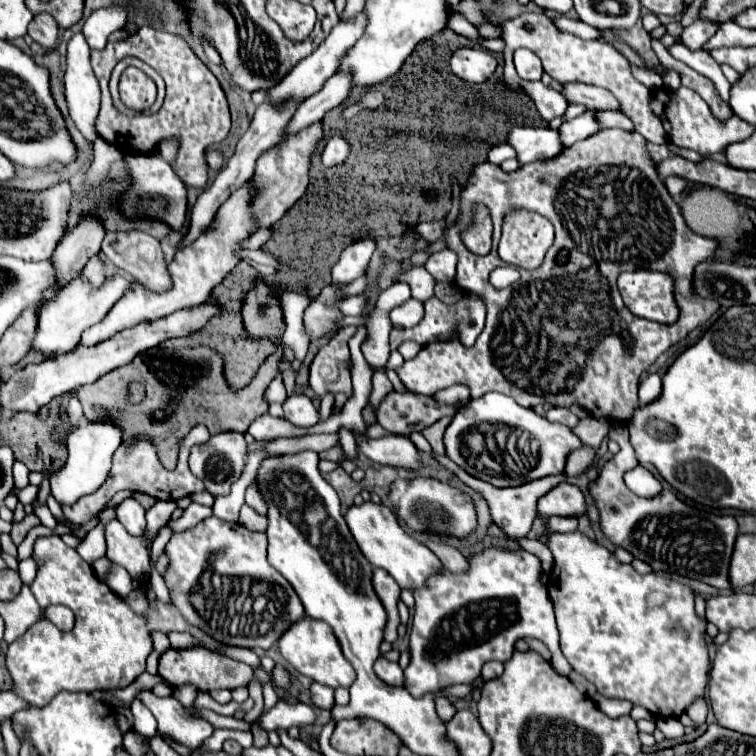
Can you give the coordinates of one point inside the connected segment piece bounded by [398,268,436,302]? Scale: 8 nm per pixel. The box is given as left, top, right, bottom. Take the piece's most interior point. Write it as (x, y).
(422, 284)

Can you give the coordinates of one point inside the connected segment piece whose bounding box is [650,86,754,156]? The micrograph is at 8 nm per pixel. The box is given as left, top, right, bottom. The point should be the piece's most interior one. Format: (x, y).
(686, 117)

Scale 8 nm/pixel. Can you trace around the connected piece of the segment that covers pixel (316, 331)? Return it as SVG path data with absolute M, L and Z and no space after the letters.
M328 284L322 292L310 302L304 312L304 330L310 342L328 338L340 330L340 318L344 316L338 310L338 304L344 300L342 284Z

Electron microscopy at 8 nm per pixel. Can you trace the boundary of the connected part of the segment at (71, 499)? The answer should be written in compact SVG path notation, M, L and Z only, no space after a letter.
M86 422L84 426L80 426L76 432L72 432L68 436L68 460L66 464L56 470L50 476L50 488L52 488L52 496L56 498L56 502L60 506L66 504L74 504L78 498L96 492L104 480L110 474L110 464L112 464L112 456L116 452L116 448L122 442L122 434L118 430L118 426L110 424L110 422Z

